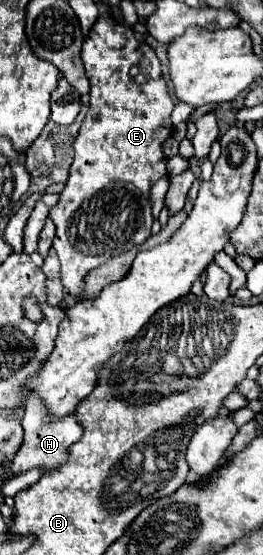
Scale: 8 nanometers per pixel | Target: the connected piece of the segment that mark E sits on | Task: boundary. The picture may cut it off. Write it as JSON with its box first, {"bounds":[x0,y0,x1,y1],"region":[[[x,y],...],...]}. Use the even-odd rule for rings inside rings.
{"bounds":[50,16,174,294],"region":[[[110,16],[98,18],[90,30],[82,46],[82,62],[90,80],[90,108],[74,142],[76,154],[70,166],[68,182],[60,192],[58,204],[50,210],[50,218],[56,224],[52,248],[60,258],[62,284],[68,294],[80,294],[84,286],[84,274],[108,262],[112,252],[132,250],[150,236],[154,222],[150,212],[150,186],[166,176],[166,156],[162,152],[162,142],[172,134],[170,112],[174,108],[174,102],[166,92],[166,82],[162,80],[160,60],[154,50],[140,42],[128,26],[124,28]]]}

